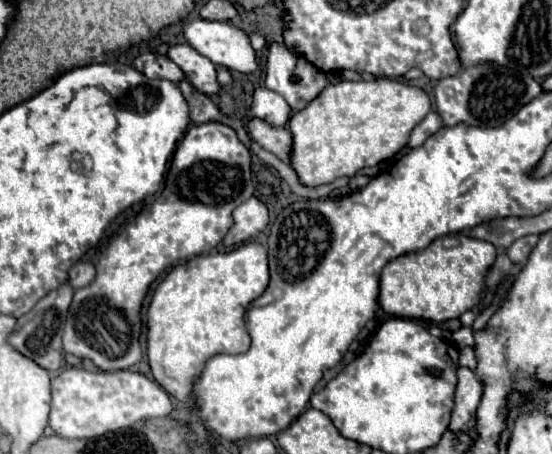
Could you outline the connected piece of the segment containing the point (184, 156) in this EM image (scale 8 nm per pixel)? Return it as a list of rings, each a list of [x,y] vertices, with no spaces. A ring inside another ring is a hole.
[[[221,122],[193,126],[173,156],[161,196],[110,239],[95,264],[95,280],[75,290],[63,350],[93,360],[99,370],[135,366],[141,360],[141,306],[149,286],[173,262],[215,250],[233,226],[233,208],[253,192],[251,150],[241,144],[235,130]]]

